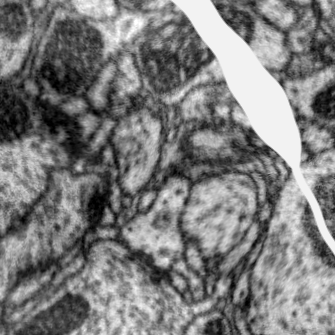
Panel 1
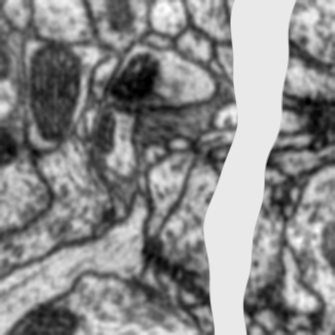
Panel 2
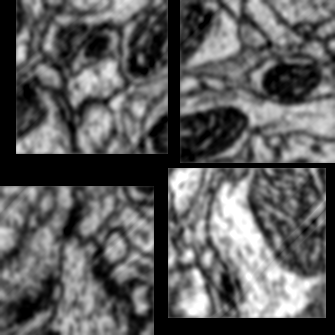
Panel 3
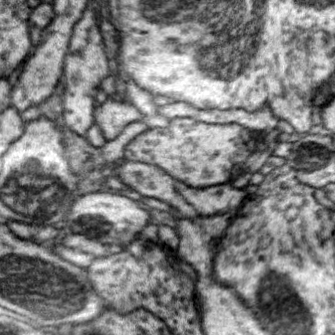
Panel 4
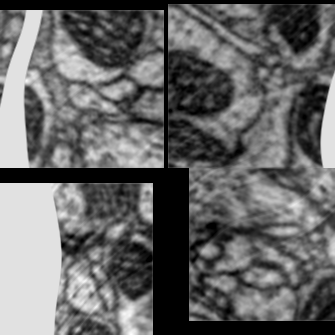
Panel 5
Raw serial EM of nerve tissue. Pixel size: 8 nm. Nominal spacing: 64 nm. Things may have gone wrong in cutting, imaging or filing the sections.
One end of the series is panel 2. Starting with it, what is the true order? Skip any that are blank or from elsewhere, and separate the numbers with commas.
2, 4, 1, 5, 3

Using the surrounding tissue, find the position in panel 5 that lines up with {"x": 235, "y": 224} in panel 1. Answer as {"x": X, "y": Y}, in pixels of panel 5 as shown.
{"x": 250, "y": 310}

